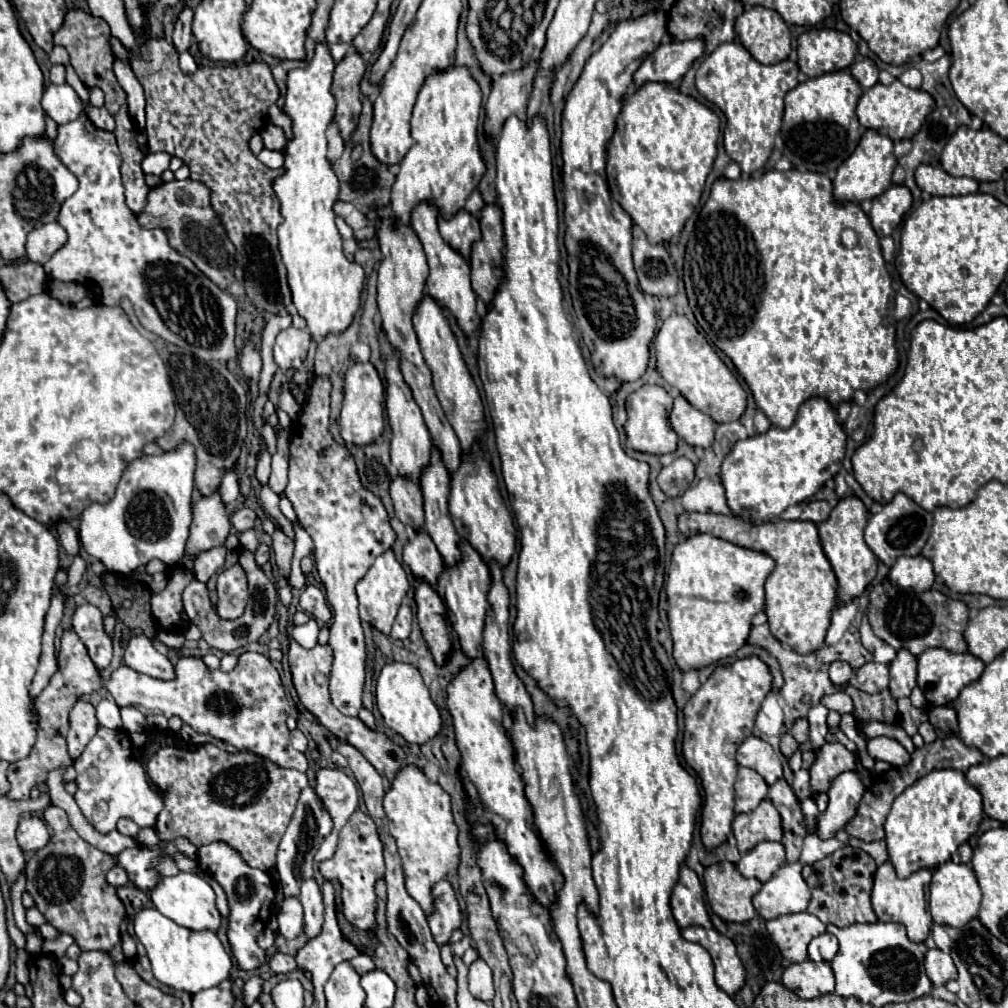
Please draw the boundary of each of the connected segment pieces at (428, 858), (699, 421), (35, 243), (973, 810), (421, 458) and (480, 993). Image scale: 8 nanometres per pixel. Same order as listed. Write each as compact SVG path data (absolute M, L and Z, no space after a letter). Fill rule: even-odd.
M407 766L393 780L383 804L389 818L389 832L395 838L403 860L407 892L423 906L425 914L429 915L434 910L431 898L433 884L443 880L449 870L459 868L459 828L451 814L451 798L439 784L431 786L421 770L417 770L415 766Z
M677 396L673 402L673 412L669 416L673 430L691 446L709 448L713 444L715 422L711 416L693 408L683 396Z
M57 222L35 228L27 236L27 258L35 260L35 264L45 264L59 248L65 246L65 242L67 232Z
M933 770L919 778L895 798L885 822L885 842L897 876L907 878L921 868L933 868L939 862L947 862L951 854L979 830L981 820L981 794L967 782L961 770Z
M393 348L385 356L385 376L387 376L387 416L389 416L389 426L393 430L393 438L391 438L391 462L399 470L399 474L403 478L419 484L421 472L429 464L433 442L431 442L429 430L427 430L427 426L423 422L419 406L411 398L409 386L403 382L403 376L401 376L401 370L399 370L399 360L397 360L397 354L395 354Z
M475 960L469 966L469 990L479 1000L491 1000L493 998L493 978L491 968L485 960Z

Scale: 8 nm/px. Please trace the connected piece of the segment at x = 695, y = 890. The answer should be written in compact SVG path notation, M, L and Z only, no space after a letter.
M687 866L681 868L679 882L673 888L671 910L681 928L687 928L687 926L713 928L703 900L703 886L697 874Z

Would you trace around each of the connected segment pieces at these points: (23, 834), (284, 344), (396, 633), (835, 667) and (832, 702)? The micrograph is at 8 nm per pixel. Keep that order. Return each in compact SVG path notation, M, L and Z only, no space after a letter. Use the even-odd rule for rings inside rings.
M25 816L17 828L17 842L23 852L35 852L49 842L49 830L43 818Z
M289 326L281 330L275 340L275 362L281 370L291 372L299 370L307 358L307 350L311 344L311 334L307 330L297 330Z
M401 604L399 608L399 614L395 618L395 624L393 624L393 630L391 630L391 638L397 638L397 640L407 640L409 634L411 634L411 622L413 622L413 612L407 604Z
M837 660L837 662L833 662L833 664L831 664L831 668L829 668L831 682L833 682L837 688L845 686L845 684L849 682L851 674L853 674L853 670L851 670L851 666L849 666L847 662L839 662L839 660Z
M837 690L837 692L831 694L831 696L825 696L821 702L823 702L829 710L835 710L835 712L839 712L839 714L853 714L853 702L851 702L851 698L849 698L843 690Z

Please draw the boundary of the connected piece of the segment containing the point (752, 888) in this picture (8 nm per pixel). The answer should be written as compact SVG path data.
M723 860L705 868L703 884L711 910L727 922L747 922L755 916L751 898L761 890L757 878L745 878L735 864Z

